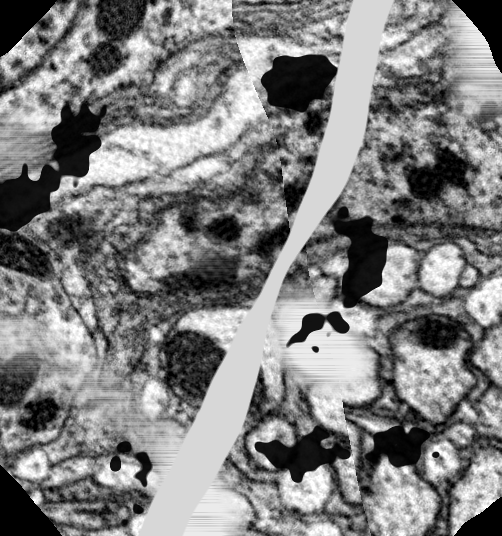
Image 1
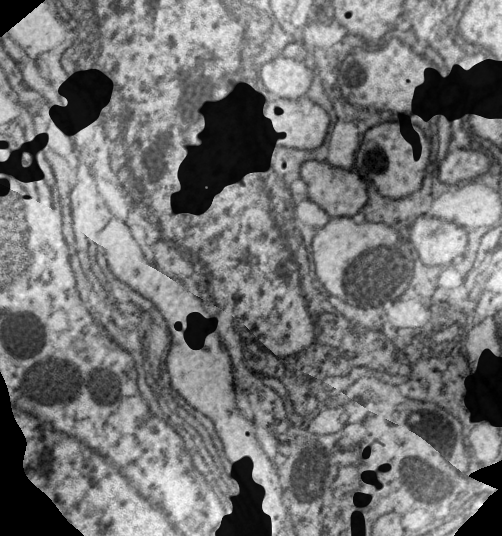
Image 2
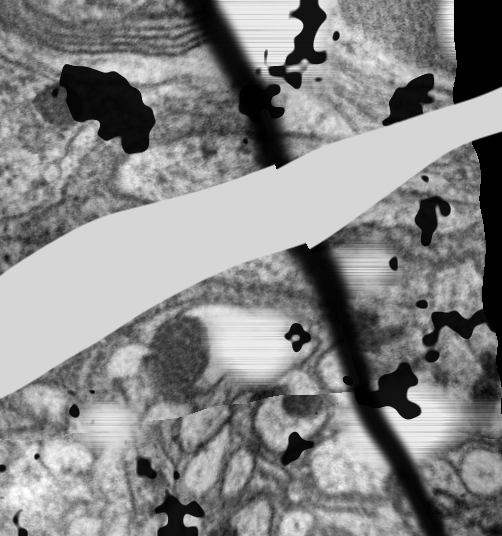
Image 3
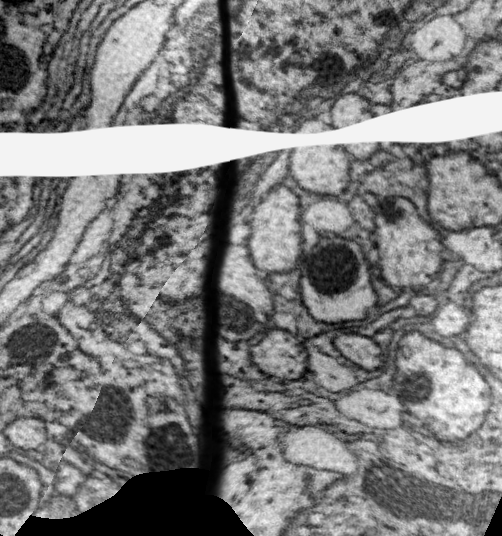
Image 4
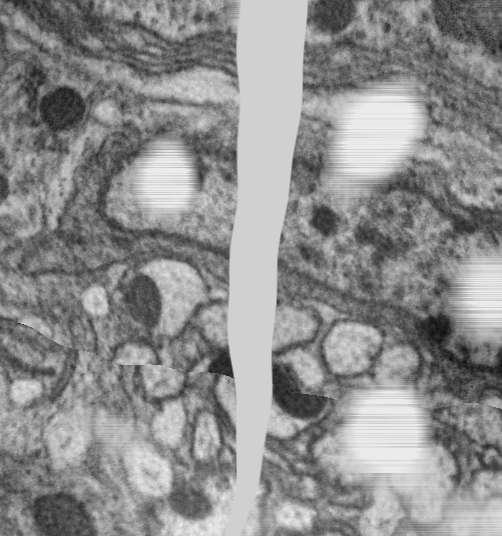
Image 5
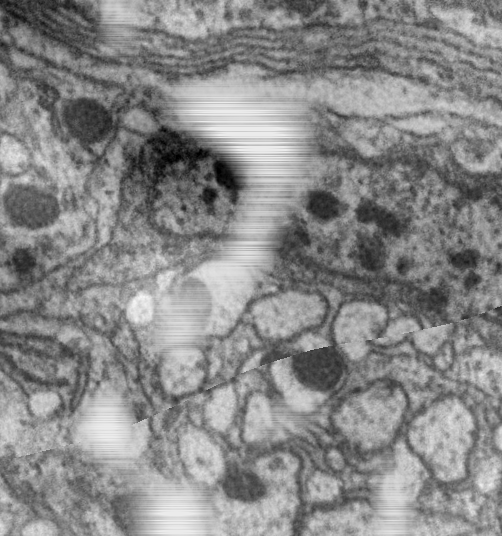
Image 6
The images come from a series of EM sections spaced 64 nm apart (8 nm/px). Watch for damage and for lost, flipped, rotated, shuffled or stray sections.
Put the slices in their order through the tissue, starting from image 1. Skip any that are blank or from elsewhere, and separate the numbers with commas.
1, 2, 3, 4, 5, 6

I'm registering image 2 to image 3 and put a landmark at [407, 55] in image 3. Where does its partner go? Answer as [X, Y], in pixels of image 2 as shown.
[12, 203]

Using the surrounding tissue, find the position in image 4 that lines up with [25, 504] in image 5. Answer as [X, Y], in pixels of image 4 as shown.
[364, 502]

